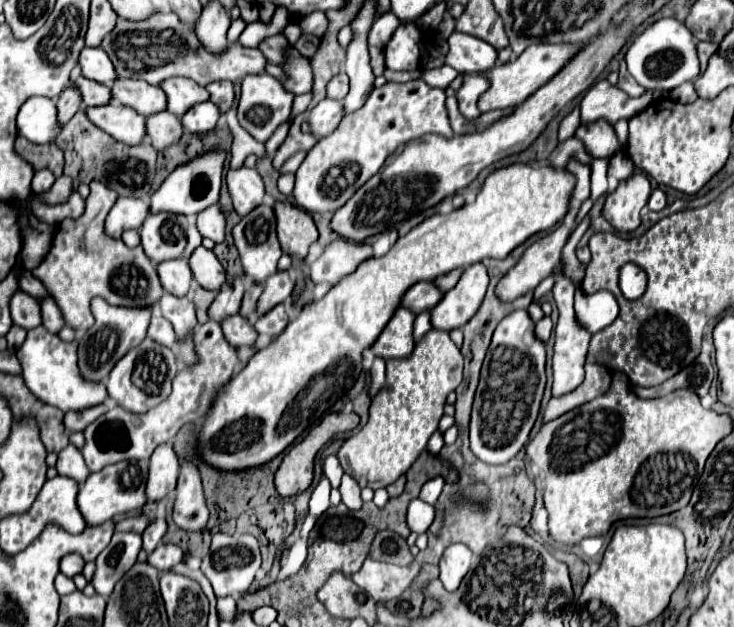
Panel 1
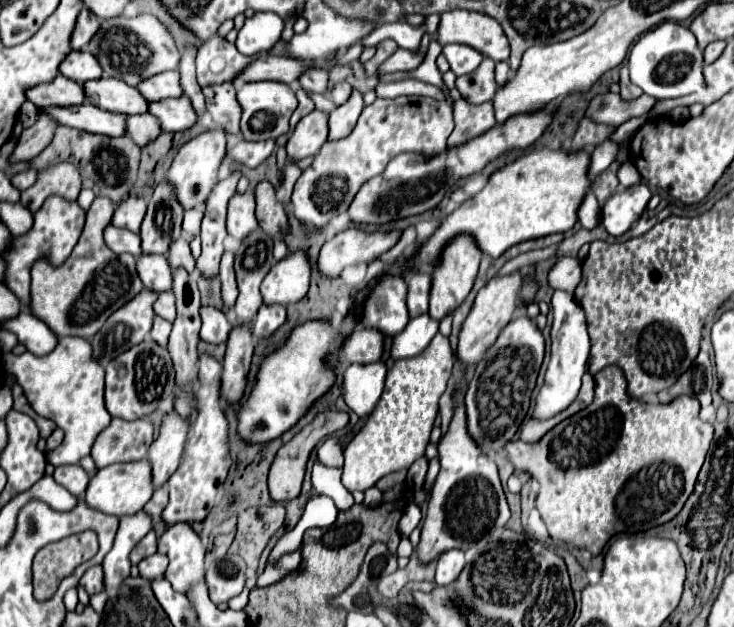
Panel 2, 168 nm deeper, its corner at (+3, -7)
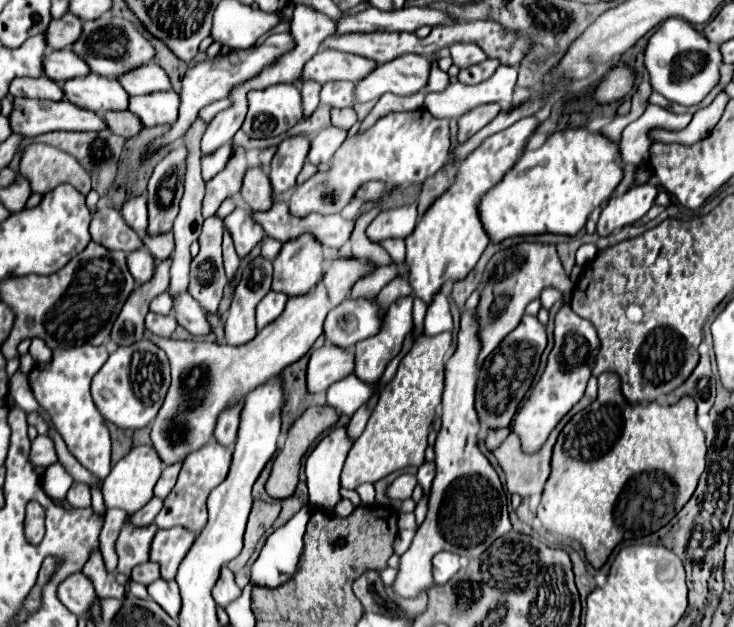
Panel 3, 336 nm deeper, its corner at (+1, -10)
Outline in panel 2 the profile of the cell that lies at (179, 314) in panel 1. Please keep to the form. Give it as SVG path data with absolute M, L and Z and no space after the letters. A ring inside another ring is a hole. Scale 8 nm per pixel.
M164 291L158 295L154 303L154 313L170 323L176 319L176 299L172 297L172 291Z

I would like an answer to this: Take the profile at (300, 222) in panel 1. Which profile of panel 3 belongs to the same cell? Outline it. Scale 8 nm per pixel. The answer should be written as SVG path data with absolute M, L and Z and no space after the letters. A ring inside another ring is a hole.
M260 166L248 168L246 176L242 178L242 188L240 188L242 202L248 204L250 210L262 212L262 210L270 208L270 204L272 204L270 192L272 192L272 186L270 186L266 172Z

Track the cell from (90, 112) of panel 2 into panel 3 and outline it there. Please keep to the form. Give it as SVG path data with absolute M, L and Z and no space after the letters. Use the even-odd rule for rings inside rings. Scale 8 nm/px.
M14 98L12 100L12 112L10 112L10 128L12 134L20 134L20 136L38 136L38 134L46 134L46 132L54 132L54 130L78 130L78 132L98 132L106 128L106 122L90 112L90 110L82 110L66 100L30 100L30 98Z

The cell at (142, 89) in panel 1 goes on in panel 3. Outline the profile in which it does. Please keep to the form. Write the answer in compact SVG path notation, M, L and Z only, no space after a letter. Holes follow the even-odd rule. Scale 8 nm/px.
M88 74L84 78L70 78L62 84L64 98L80 108L96 114L106 110L126 110L128 94L118 80Z

